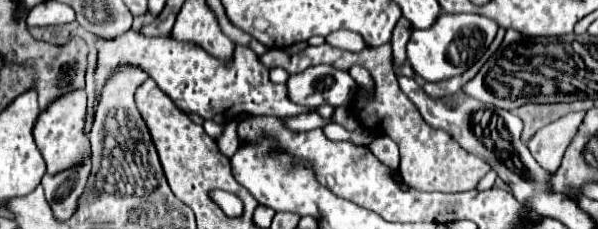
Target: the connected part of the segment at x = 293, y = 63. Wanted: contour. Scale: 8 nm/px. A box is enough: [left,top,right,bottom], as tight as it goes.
[260,44,490,192]

